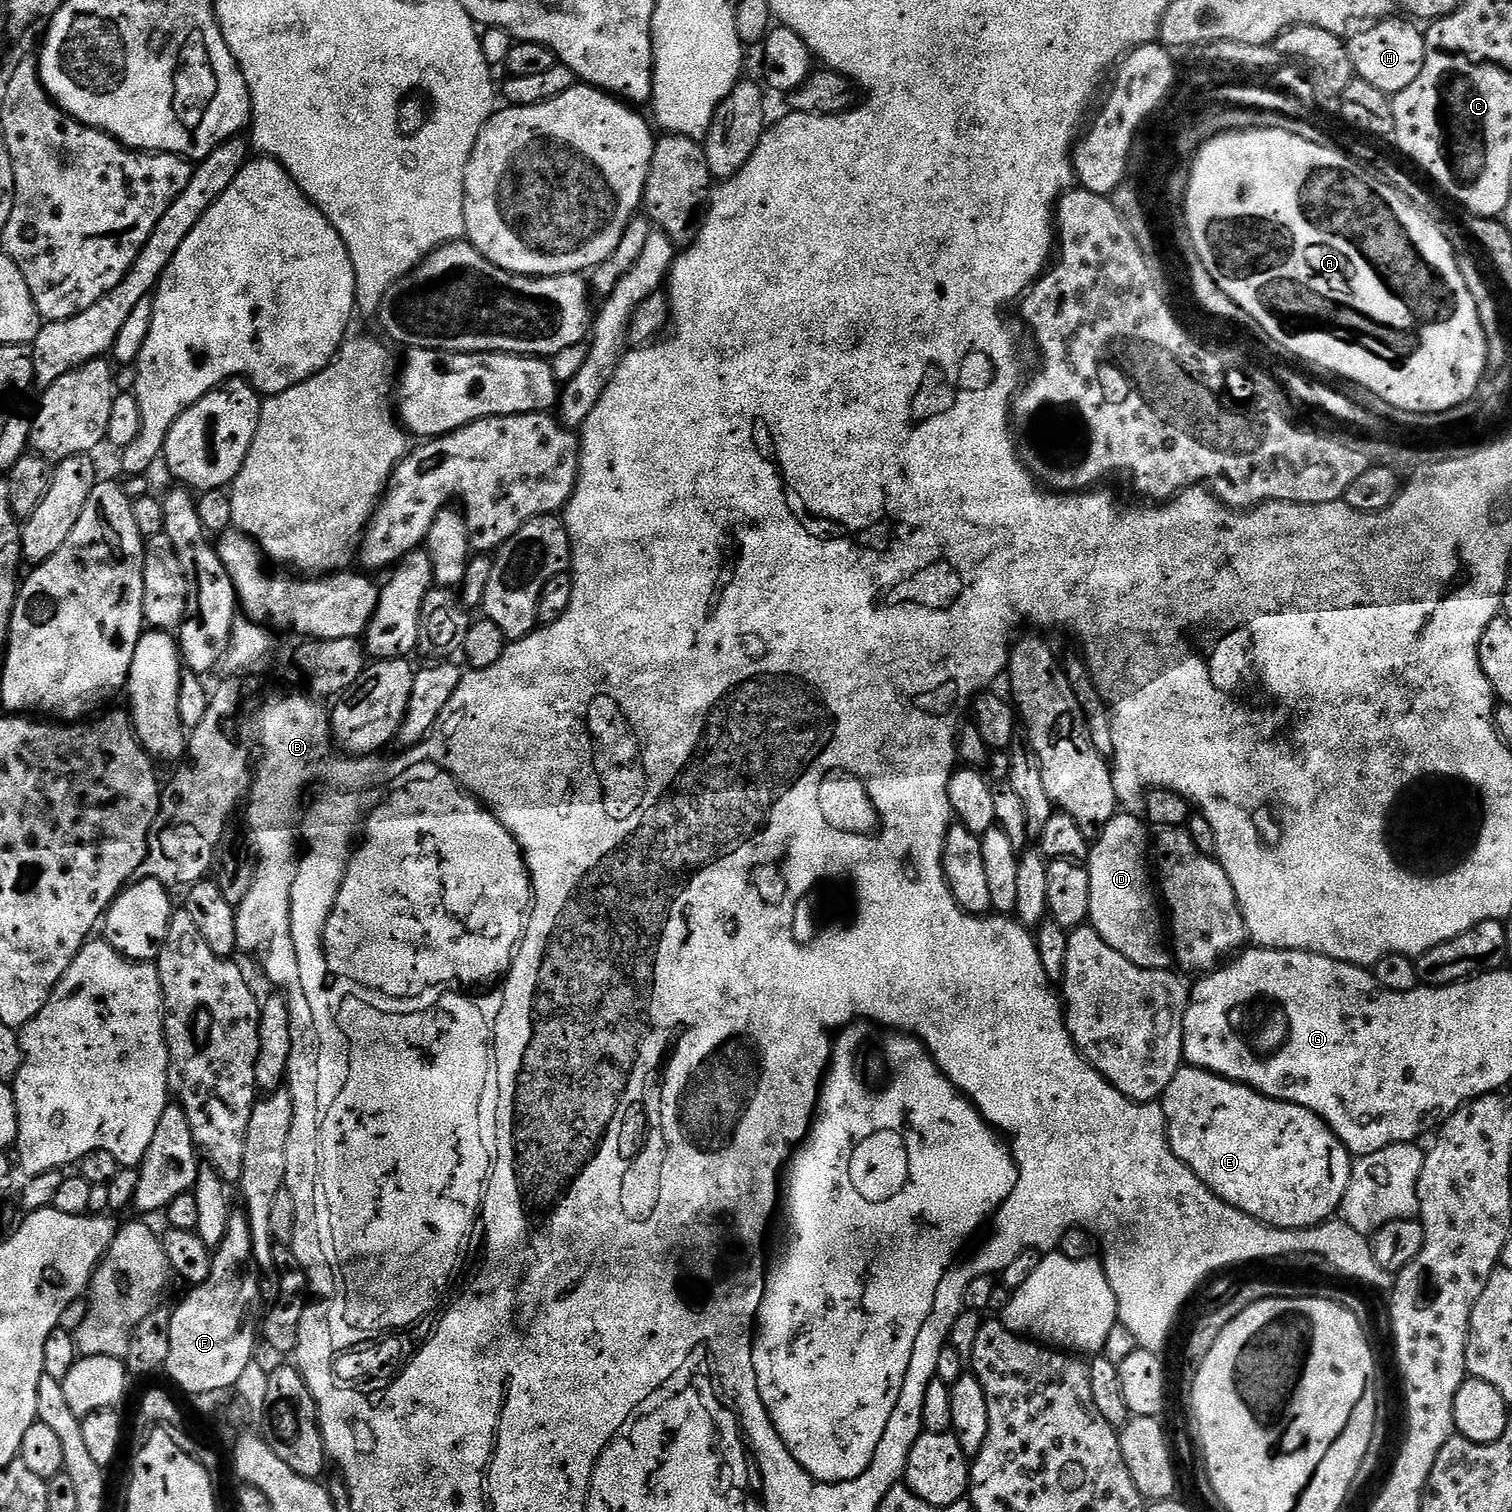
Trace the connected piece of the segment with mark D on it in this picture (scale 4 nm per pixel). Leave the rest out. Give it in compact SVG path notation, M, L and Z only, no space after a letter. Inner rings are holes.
M1121 811L1098 833L1091 845L1086 861L1090 878L1088 920L1090 927L1110 946L1114 946L1118 954L1130 958L1134 966L1168 970L1173 967L1174 956L1166 943L1166 920L1150 871L1150 828L1138 817Z

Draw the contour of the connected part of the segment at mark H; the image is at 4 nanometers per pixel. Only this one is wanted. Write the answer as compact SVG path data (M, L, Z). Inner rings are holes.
M1389 18L1373 23L1365 32L1357 34L1353 40L1347 41L1350 62L1352 63L1353 73L1360 76L1372 88L1377 88L1380 92L1395 94L1406 90L1424 65L1424 32L1416 29L1415 23L1407 19L1396 20Z

